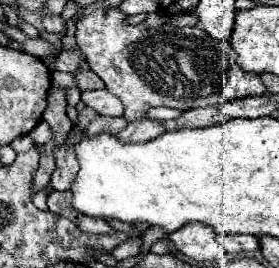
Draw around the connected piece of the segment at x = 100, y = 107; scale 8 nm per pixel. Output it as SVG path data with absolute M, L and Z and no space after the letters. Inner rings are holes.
M108 89L86 91L86 93L82 93L82 101L100 115L110 115L110 117L122 117L124 115L122 101L118 97L114 97L112 93L108 93Z

